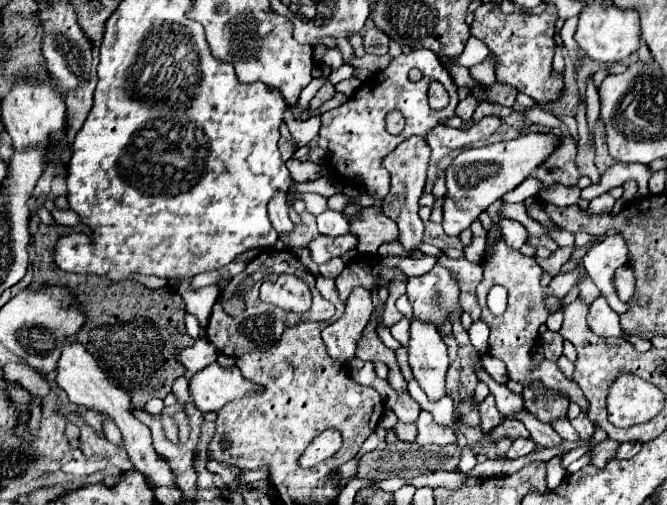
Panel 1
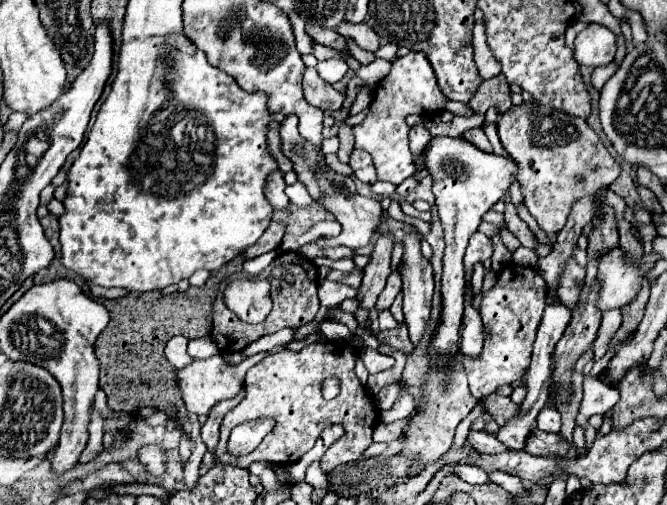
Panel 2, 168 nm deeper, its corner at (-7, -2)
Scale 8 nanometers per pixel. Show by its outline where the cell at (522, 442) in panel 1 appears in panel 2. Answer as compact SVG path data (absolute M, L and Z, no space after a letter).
M470 430L466 436L466 442L470 442L478 452L482 454L492 454L492 452L504 452L506 448L500 444L500 440L496 440L494 434L486 434L486 432L474 432Z

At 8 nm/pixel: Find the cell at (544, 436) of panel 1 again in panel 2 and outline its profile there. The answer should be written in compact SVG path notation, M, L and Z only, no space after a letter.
M496 392L480 398L478 402L484 406L484 410L486 410L500 426L504 426L504 424L508 422L508 418L516 416L516 412L518 412L518 404L514 404L510 398L500 396L500 394L496 394Z

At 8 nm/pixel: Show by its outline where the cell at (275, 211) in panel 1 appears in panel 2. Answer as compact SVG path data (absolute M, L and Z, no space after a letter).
M274 170L274 172L266 178L264 194L266 194L268 202L270 202L274 208L278 208L278 210L286 208L288 202L290 202L288 196L284 194L284 188L286 188L286 182L284 182L284 178L282 178L282 172L280 172L280 170Z

